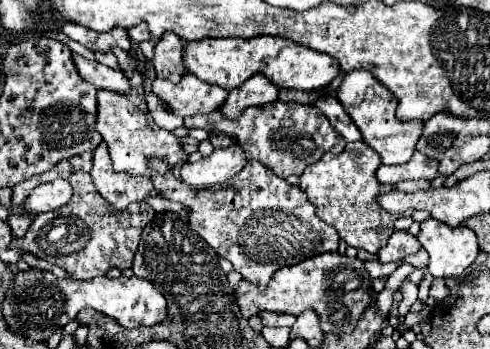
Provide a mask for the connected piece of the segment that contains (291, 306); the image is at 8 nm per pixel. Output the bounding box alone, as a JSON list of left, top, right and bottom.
[236,253,372,333]

